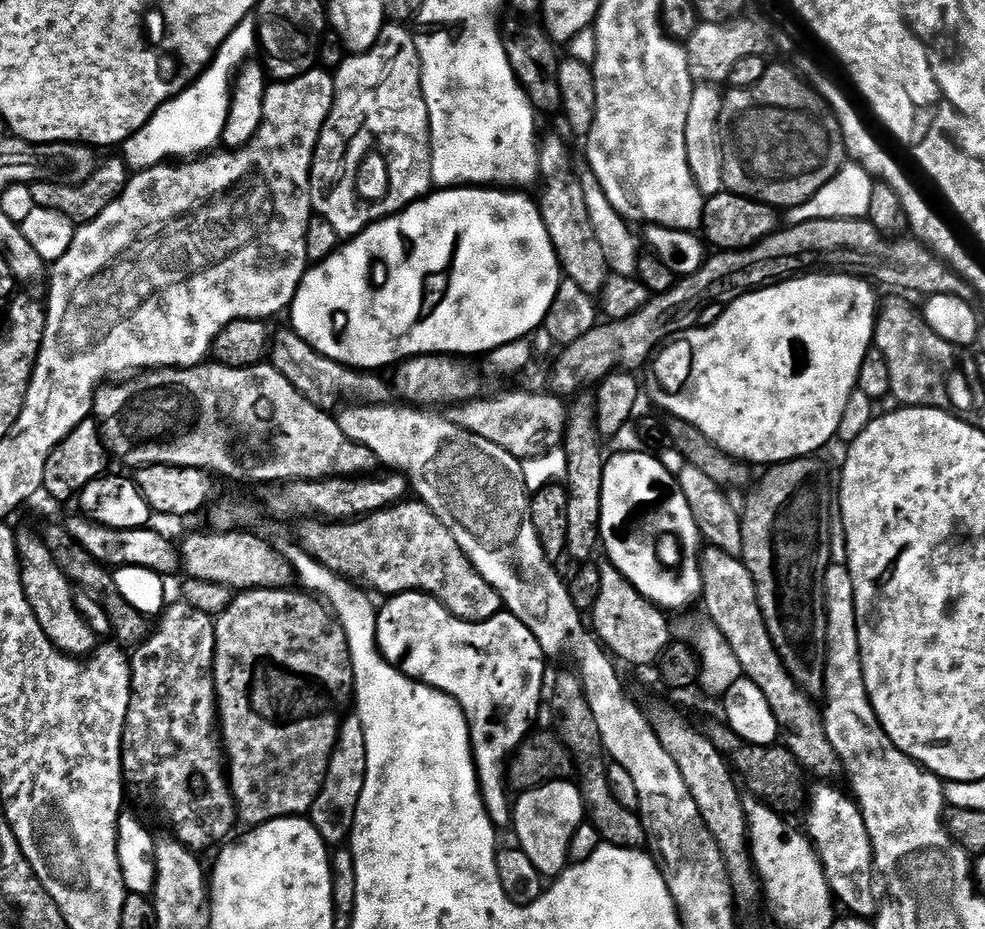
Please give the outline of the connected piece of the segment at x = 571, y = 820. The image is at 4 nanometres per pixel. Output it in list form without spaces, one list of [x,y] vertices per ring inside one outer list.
[[[553,780],[540,787],[525,789],[513,803],[512,831],[518,840],[517,847],[544,878],[555,878],[568,866],[570,839],[586,818],[580,789],[569,782]]]

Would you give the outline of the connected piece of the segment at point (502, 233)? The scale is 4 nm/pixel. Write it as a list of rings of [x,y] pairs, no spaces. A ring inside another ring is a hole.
[[[495,186],[445,188],[433,191],[423,200],[416,200],[403,212],[395,212],[384,220],[369,224],[358,235],[345,239],[336,251],[330,253],[324,260],[313,263],[304,273],[296,296],[292,299],[290,309],[292,331],[297,332],[319,356],[330,358],[353,370],[388,367],[391,369],[414,356],[451,354],[456,358],[469,358],[468,356],[476,356],[479,352],[491,354],[498,346],[506,346],[506,342],[531,337],[533,335],[531,332],[543,325],[547,312],[554,304],[555,295],[558,294],[562,281],[562,269],[539,207],[533,201],[531,204],[524,196],[527,195],[515,194],[513,191],[501,190]]]

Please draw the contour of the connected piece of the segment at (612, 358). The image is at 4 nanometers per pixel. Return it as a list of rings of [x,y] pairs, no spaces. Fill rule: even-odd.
[[[826,218],[825,220],[810,220],[800,225],[788,226],[774,232],[765,240],[752,245],[751,248],[738,248],[735,250],[720,250],[709,255],[704,261],[704,267],[698,269],[694,274],[681,276],[675,281],[672,288],[660,295],[653,295],[648,304],[642,306],[632,317],[613,320],[611,322],[597,323],[595,328],[582,335],[573,344],[567,345],[552,372],[552,384],[557,393],[572,392],[580,394],[585,390],[606,379],[612,372],[621,368],[624,370],[637,370],[649,363],[650,357],[665,342],[677,337],[689,328],[697,327],[699,312],[706,304],[729,302],[745,296],[747,292],[756,292],[760,288],[767,288],[769,284],[775,284],[781,280],[787,280],[799,276],[805,270],[843,270],[848,274],[861,274],[865,272],[868,276],[877,276],[884,284],[897,284],[905,293],[912,292],[917,288],[923,294],[939,294],[951,289],[954,282],[949,271],[931,256],[919,243],[900,244],[896,248],[896,264],[892,261],[891,243],[886,242],[879,230],[872,225],[871,220],[865,218],[855,220],[854,218]]]

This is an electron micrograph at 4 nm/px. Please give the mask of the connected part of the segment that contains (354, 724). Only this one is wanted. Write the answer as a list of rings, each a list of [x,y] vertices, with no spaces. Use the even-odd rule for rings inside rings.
[[[348,718],[341,723],[340,737],[330,757],[330,766],[322,782],[322,790],[312,804],[310,819],[324,843],[335,846],[349,839],[352,819],[358,810],[358,798],[362,798],[362,786],[366,782],[366,734],[359,719]]]

